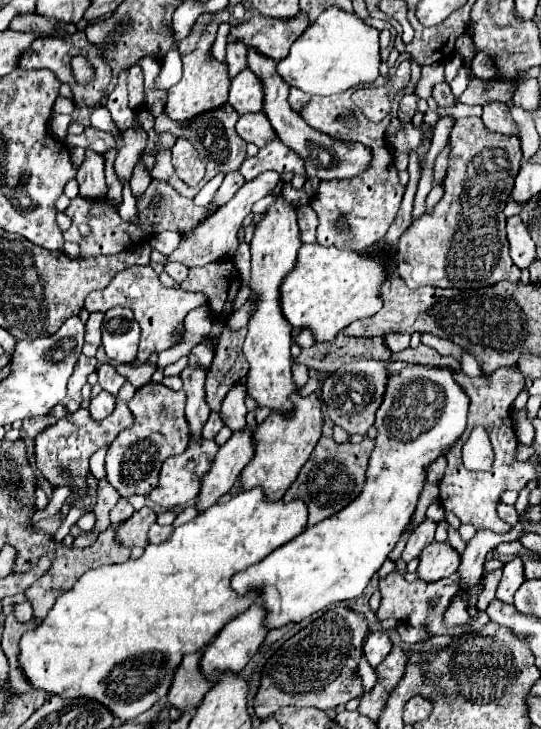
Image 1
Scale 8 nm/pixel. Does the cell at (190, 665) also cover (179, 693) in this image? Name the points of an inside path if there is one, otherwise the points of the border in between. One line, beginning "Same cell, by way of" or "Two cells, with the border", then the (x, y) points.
Same cell, by way of (189, 680)

